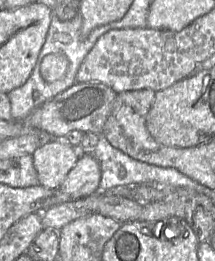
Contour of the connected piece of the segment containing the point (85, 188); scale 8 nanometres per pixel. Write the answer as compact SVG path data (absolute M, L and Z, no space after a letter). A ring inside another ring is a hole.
M84 153L78 157L58 190L68 195L72 201L85 198L99 191L100 177L98 161L93 155Z

